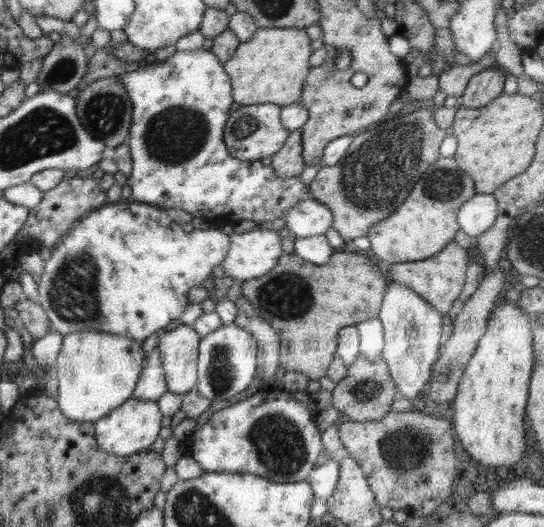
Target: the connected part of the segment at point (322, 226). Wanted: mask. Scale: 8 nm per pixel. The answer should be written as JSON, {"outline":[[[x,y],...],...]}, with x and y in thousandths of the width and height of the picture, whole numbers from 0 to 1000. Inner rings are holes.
{"outline":[[[564,374],[535,395],[520,416],[546,452],[597,444],[610,431],[608,400],[579,378]]]}

